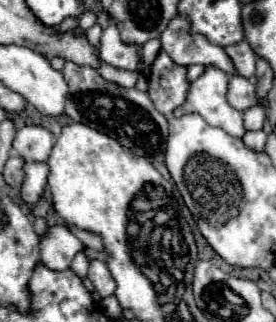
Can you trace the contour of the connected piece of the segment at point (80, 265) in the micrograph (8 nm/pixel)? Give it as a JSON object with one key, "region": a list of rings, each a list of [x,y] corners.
{"region":[[[82,251],[76,254],[70,265],[70,269],[80,278],[85,278],[87,276],[88,267],[89,259]]]}

